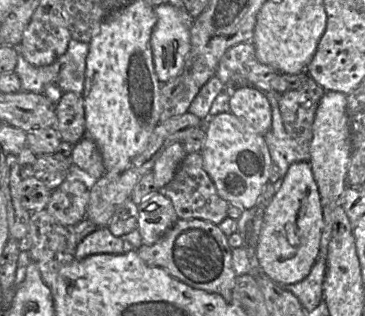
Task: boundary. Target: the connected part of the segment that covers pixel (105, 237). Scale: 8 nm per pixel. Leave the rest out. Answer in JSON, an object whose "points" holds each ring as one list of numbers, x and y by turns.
{"points":[[99,227,77,244,75,259,82,260,94,254,122,253,124,253,123,239,114,236,107,227]]}

